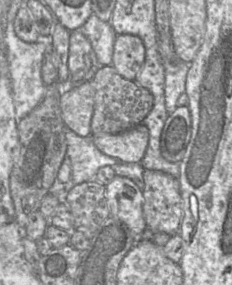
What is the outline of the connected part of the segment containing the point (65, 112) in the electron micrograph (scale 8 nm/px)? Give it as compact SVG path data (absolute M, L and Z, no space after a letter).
M91 81L65 92L60 99L63 122L81 137L90 137L94 111L94 89Z

